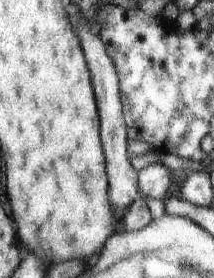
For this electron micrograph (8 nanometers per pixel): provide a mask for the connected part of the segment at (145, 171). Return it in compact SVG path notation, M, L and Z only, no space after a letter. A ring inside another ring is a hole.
M154 162L144 166L136 176L136 190L138 196L145 198L163 199L170 188L170 184L177 176L174 175L166 166Z

